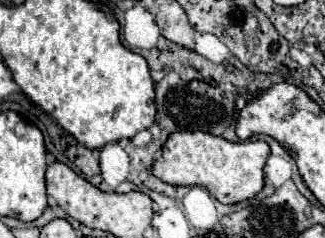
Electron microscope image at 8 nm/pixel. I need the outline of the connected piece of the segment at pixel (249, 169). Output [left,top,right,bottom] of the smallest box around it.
[152,131,270,203]

